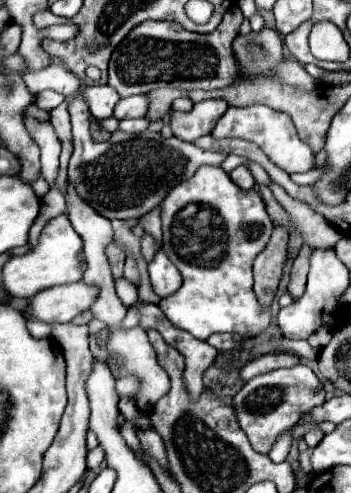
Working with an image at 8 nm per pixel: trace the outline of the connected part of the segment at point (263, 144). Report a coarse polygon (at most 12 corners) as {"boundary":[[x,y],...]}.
{"boundary":[[268,106],[228,108],[212,136],[254,142],[278,168],[314,166],[292,120]]}

